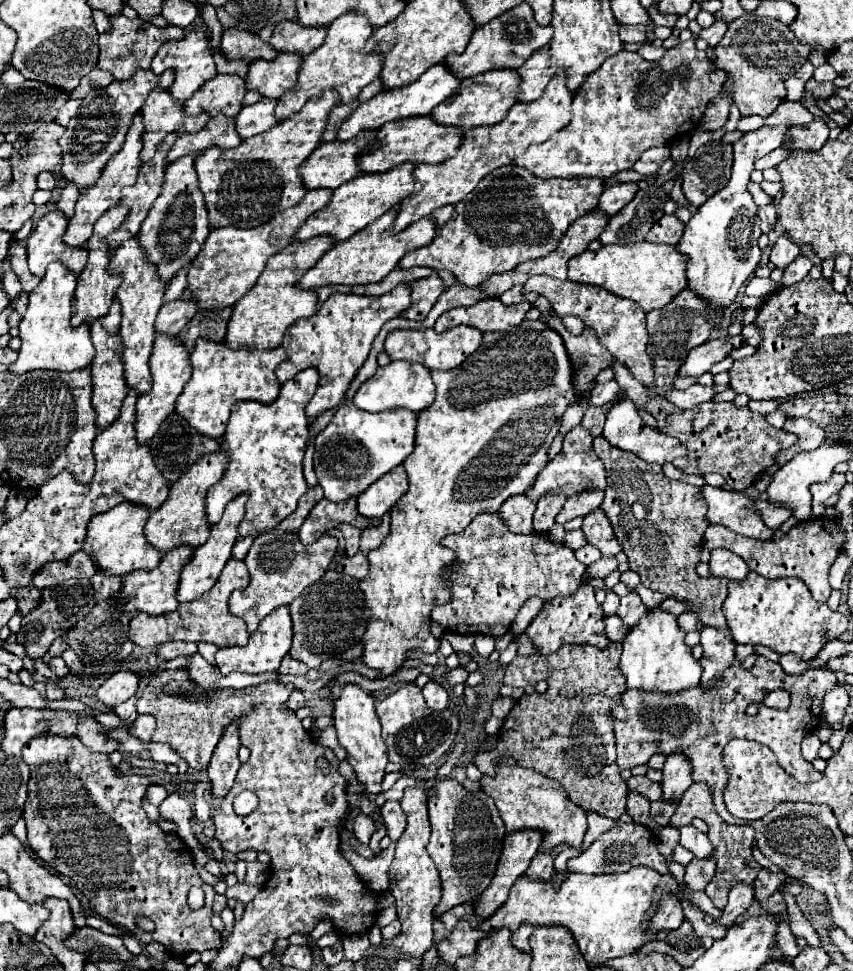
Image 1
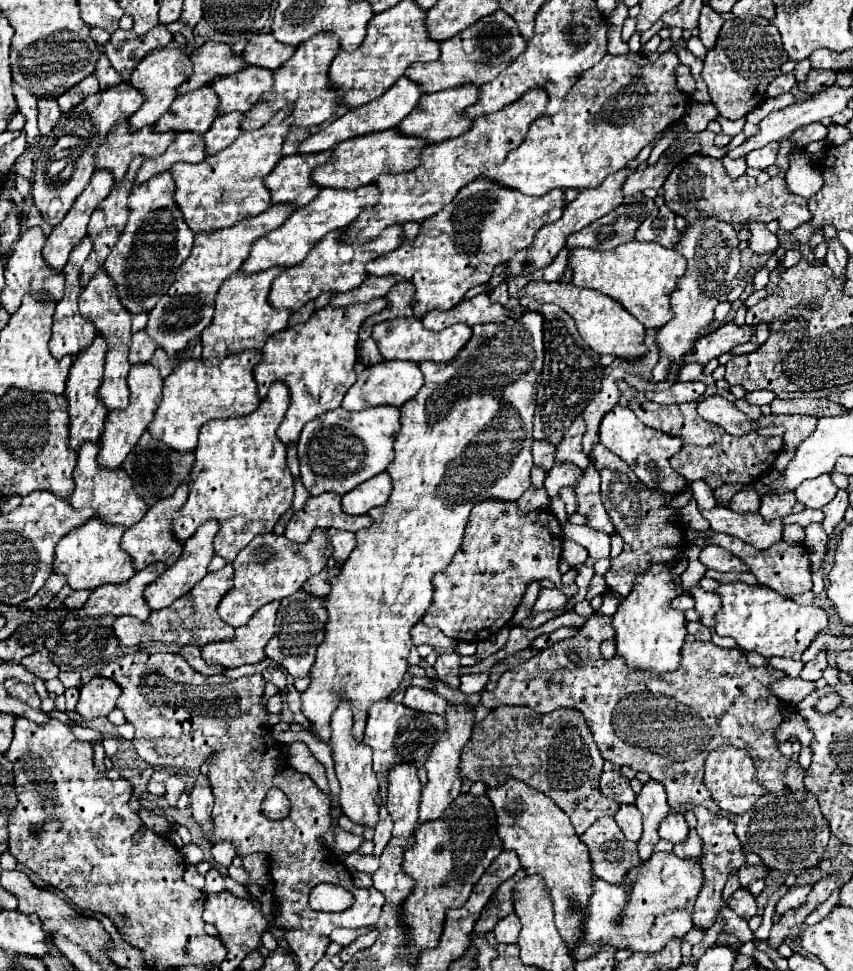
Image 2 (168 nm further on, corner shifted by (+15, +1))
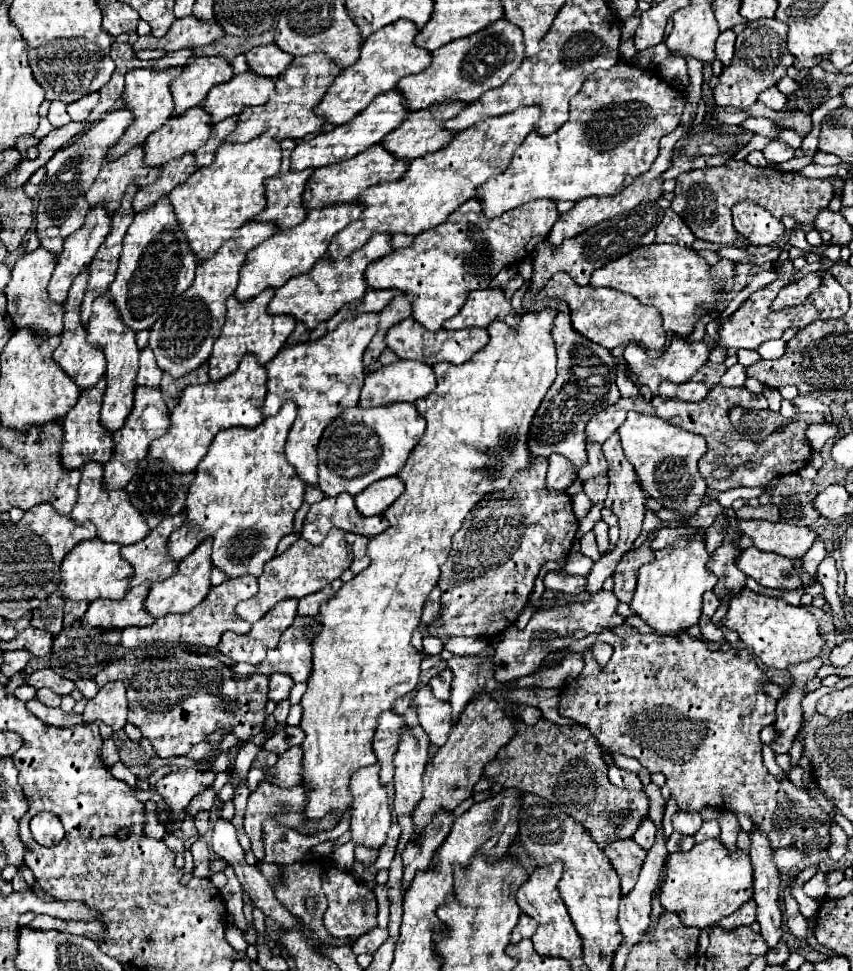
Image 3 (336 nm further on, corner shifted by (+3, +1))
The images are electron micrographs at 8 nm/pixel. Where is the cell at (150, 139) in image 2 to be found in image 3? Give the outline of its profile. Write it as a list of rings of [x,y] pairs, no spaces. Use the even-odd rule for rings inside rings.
[[[139,144],[137,148],[133,148],[133,152],[127,152],[125,156],[119,156],[117,160],[107,162],[85,196],[89,204],[97,206],[105,202],[105,208],[113,214],[119,208],[119,202],[129,184],[137,184],[137,186],[153,184],[159,176],[161,166],[145,168],[143,154],[145,154],[145,148],[143,144]]]

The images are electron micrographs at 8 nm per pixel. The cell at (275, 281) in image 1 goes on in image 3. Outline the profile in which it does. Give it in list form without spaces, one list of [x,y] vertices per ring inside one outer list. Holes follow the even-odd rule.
[[[265,288],[265,292],[261,292],[261,296],[255,296],[253,300],[247,300],[247,302],[239,302],[235,296],[229,296],[227,320],[221,330],[221,336],[215,340],[211,356],[209,356],[211,380],[221,380],[221,378],[229,376],[231,372],[235,372],[241,358],[249,352],[253,352],[261,364],[267,364],[283,348],[289,334],[295,330],[297,320],[293,316],[275,316],[275,314],[267,312],[267,306],[269,306],[273,294],[275,294],[273,288]]]

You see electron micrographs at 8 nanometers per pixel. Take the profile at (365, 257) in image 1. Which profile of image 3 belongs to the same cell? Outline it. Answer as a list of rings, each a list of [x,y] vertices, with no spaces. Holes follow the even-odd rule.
[[[377,234],[365,244],[365,248],[359,248],[357,252],[347,256],[345,260],[329,260],[329,258],[317,260],[313,270],[309,270],[305,276],[297,276],[297,280],[289,280],[289,284],[285,284],[285,288],[279,288],[275,292],[275,296],[269,304],[269,312],[291,314],[297,320],[301,320],[309,330],[313,330],[319,322],[329,320],[343,304],[363,298],[363,294],[367,290],[365,268],[371,262],[389,254],[391,250],[393,250],[391,248],[391,236]]]

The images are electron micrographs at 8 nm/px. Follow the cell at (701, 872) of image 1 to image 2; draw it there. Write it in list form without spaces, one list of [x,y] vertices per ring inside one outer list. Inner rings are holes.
[[[691,830],[689,836],[673,848],[673,852],[679,858],[695,858],[697,860],[697,858],[701,858],[701,844],[703,844],[701,836],[695,830]]]

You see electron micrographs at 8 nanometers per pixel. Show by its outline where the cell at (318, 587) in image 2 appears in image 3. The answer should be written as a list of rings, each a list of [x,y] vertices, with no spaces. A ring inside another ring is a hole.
[[[329,586],[329,588],[323,588],[321,592],[315,592],[311,596],[305,596],[299,600],[299,614],[301,616],[317,616],[319,614],[319,608],[325,600],[329,600],[331,596],[335,594],[335,590]]]

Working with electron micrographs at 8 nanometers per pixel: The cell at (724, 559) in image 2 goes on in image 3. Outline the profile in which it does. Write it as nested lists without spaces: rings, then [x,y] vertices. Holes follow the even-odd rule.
[[[751,546],[737,556],[737,566],[745,572],[745,576],[755,578],[761,586],[779,590],[795,590],[801,586],[801,580],[793,570],[793,560],[773,552],[761,552]]]

